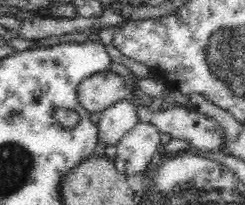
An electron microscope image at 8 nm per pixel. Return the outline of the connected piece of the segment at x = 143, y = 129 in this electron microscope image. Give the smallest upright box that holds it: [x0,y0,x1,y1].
[116,121,160,180]

